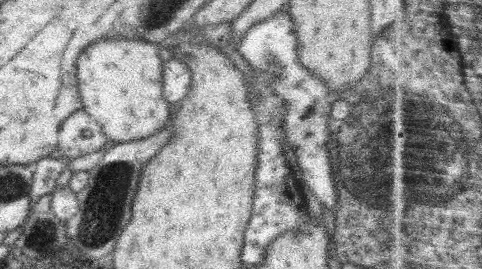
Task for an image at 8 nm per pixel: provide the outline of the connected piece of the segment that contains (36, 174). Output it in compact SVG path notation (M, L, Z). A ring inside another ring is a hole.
M49 155L29 165L32 170L32 184L31 190L29 190L30 213L39 199L56 189L57 179L61 177L61 173L65 170L67 164L68 158L66 156L54 158Z

